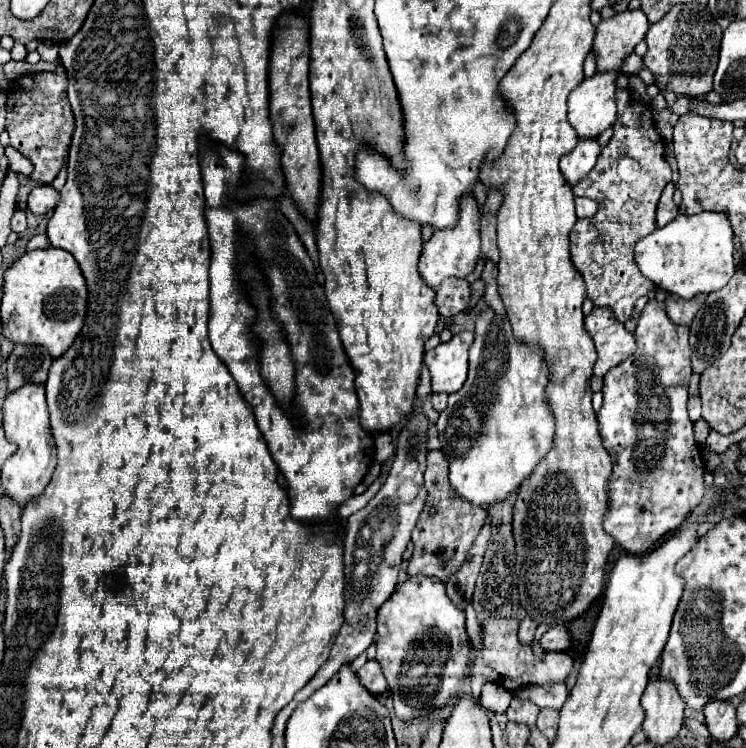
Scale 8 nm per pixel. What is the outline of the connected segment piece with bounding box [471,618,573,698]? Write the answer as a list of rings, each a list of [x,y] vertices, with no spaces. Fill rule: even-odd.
[[[487,618],[483,624],[483,644],[485,650],[481,656],[473,656],[471,664],[471,686],[473,686],[473,696],[477,698],[481,692],[481,684],[485,680],[491,680],[505,690],[521,690],[529,684],[539,684],[539,686],[553,686],[569,680],[569,674],[573,672],[573,660],[565,652],[553,652],[545,654],[543,660],[535,658],[533,648],[527,644],[521,644],[517,638],[519,622],[517,620],[503,620],[503,618]]]

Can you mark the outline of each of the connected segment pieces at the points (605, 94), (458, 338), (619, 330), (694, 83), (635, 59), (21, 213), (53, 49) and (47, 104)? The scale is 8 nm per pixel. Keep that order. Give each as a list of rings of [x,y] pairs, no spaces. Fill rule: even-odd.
[[[617,72],[595,74],[583,80],[569,96],[569,122],[579,140],[595,140],[617,120],[615,108],[615,76]]]
[[[461,332],[425,354],[425,366],[431,372],[431,386],[435,394],[453,394],[463,386],[471,344],[473,334]]]
[[[593,308],[593,312],[585,316],[585,328],[597,348],[595,376],[605,376],[613,366],[635,352],[635,336],[615,320],[609,308]]]
[[[701,4],[673,6],[663,20],[649,26],[647,32],[647,54],[643,56],[645,66],[655,72],[655,84],[661,92],[675,92],[677,96],[703,96],[713,88],[713,74],[717,68],[721,26]]]
[[[633,52],[633,54],[631,54],[631,56],[627,56],[627,60],[625,60],[623,74],[637,74],[641,66],[643,66],[643,60],[641,60],[641,56],[637,56],[637,54]]]
[[[17,208],[13,218],[11,218],[11,230],[17,232],[17,234],[23,234],[27,228],[27,218],[25,218],[25,210],[23,208]]]
[[[41,42],[37,52],[43,62],[57,62],[57,58],[59,58],[59,46],[53,42]]]
[[[57,66],[53,72],[31,74],[11,82],[7,90],[5,130],[11,136],[11,146],[33,162],[35,170],[31,178],[41,184],[51,184],[63,166],[63,158],[75,130],[73,112],[67,100],[67,76],[63,66]]]

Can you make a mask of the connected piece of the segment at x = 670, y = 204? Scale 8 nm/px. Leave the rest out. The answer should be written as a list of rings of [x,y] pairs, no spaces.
[[[669,182],[669,184],[665,186],[665,190],[663,190],[661,200],[659,200],[659,206],[657,206],[657,226],[659,226],[659,228],[665,226],[665,224],[669,224],[669,222],[679,214],[677,206],[675,206],[675,202],[673,202],[673,192],[675,192],[675,184]]]

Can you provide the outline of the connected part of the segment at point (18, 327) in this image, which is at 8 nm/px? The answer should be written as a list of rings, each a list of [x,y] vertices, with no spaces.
[[[53,246],[25,252],[5,272],[1,302],[3,336],[15,344],[43,346],[51,358],[57,360],[71,348],[85,326],[87,296],[87,282],[71,252]]]

